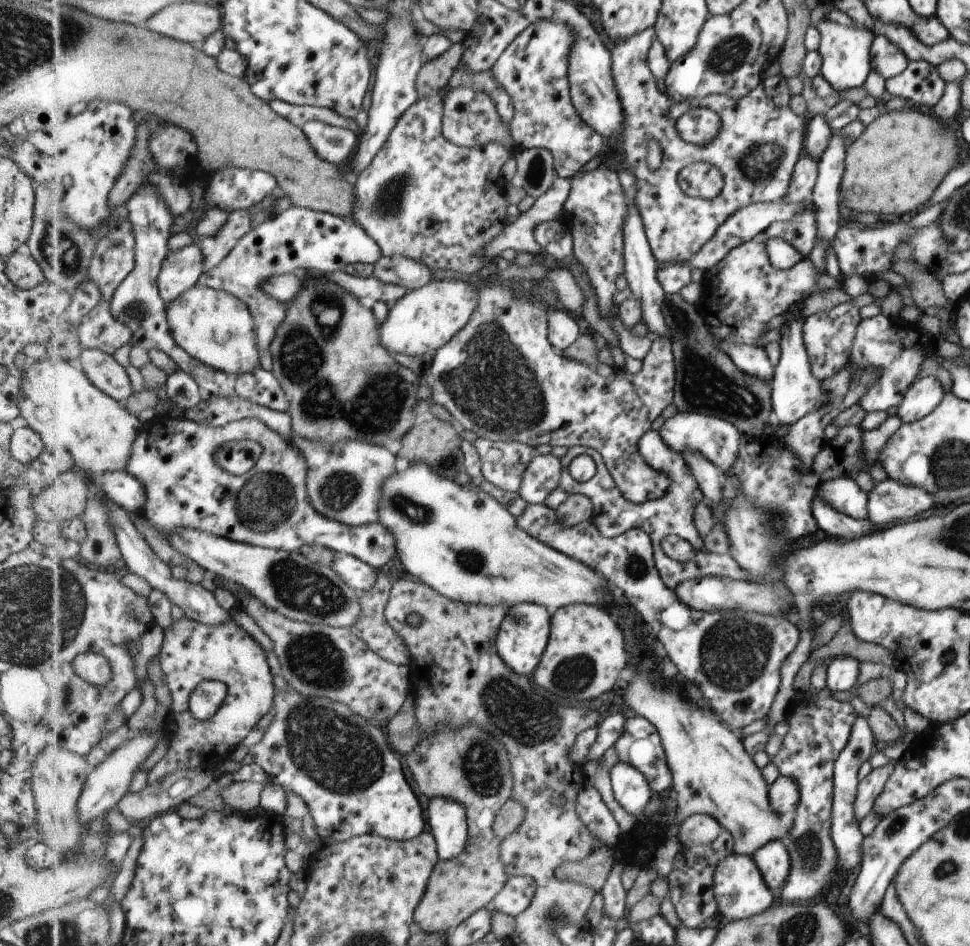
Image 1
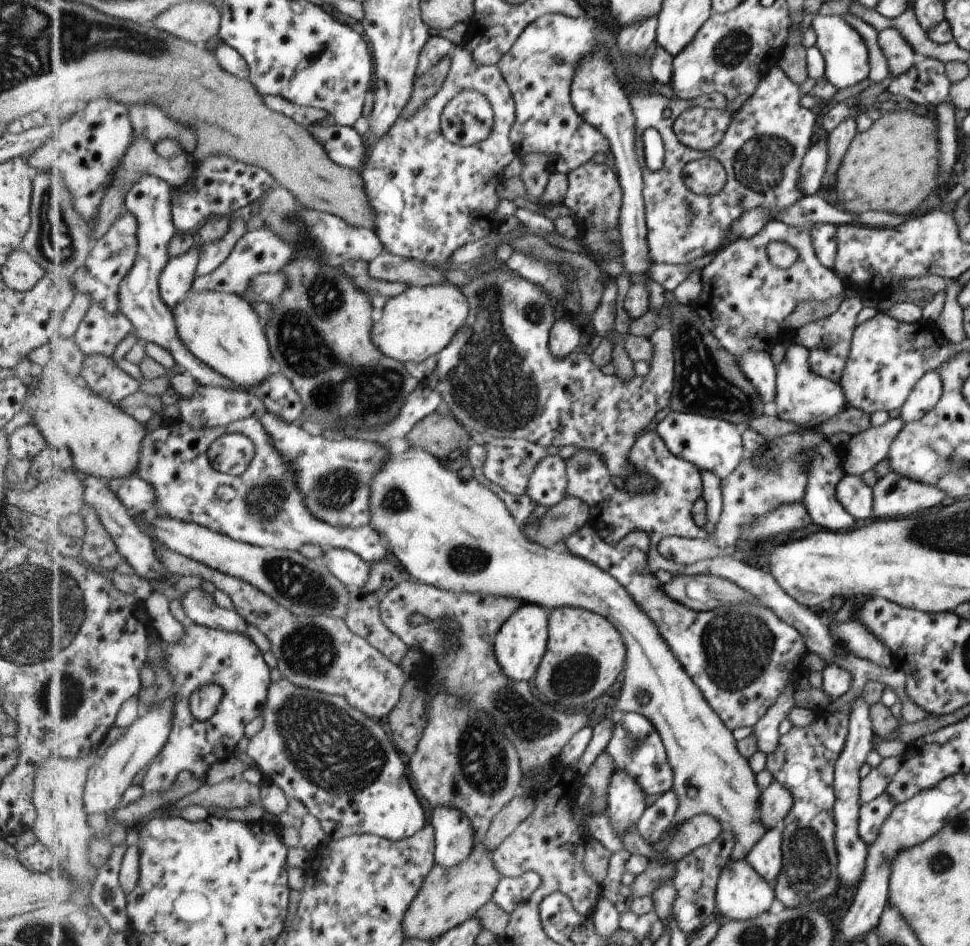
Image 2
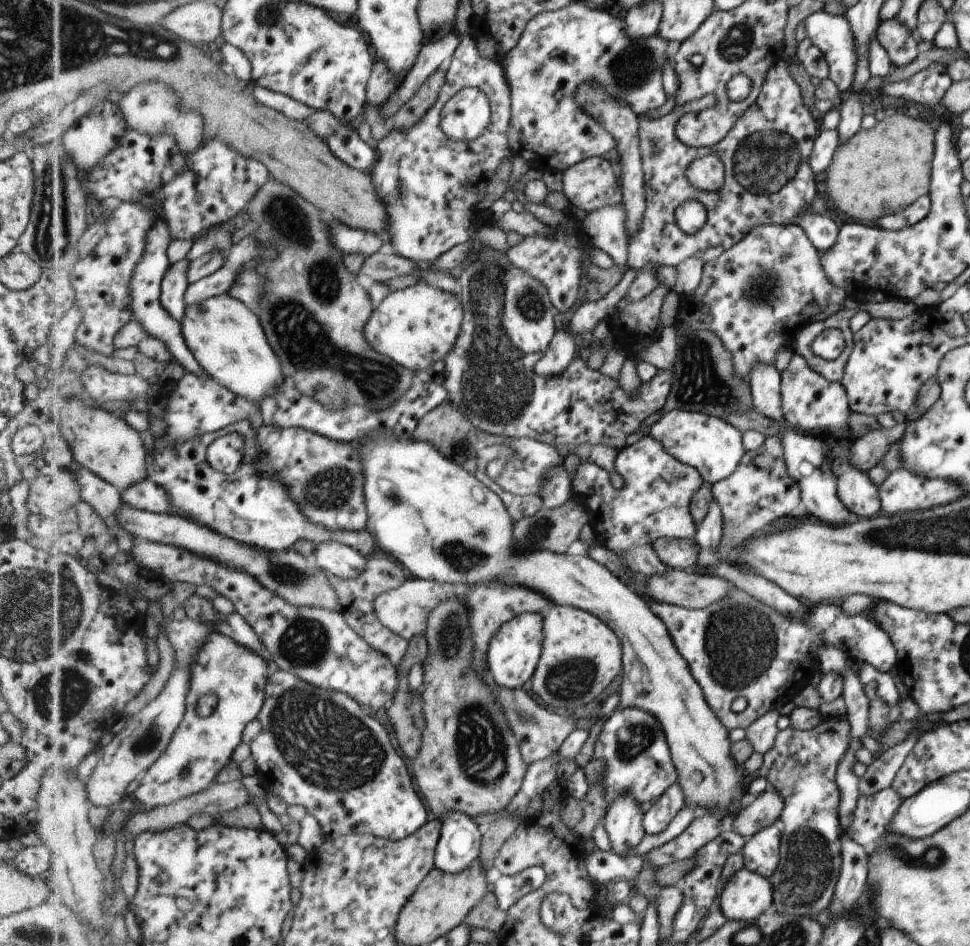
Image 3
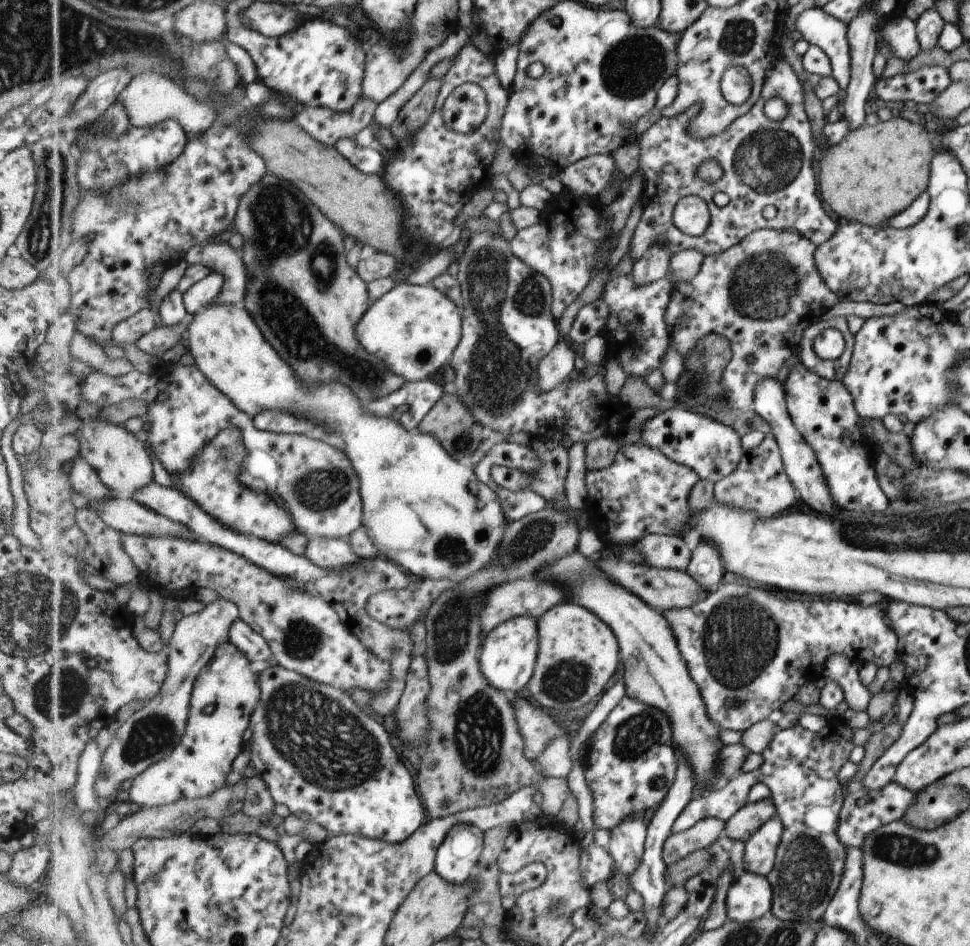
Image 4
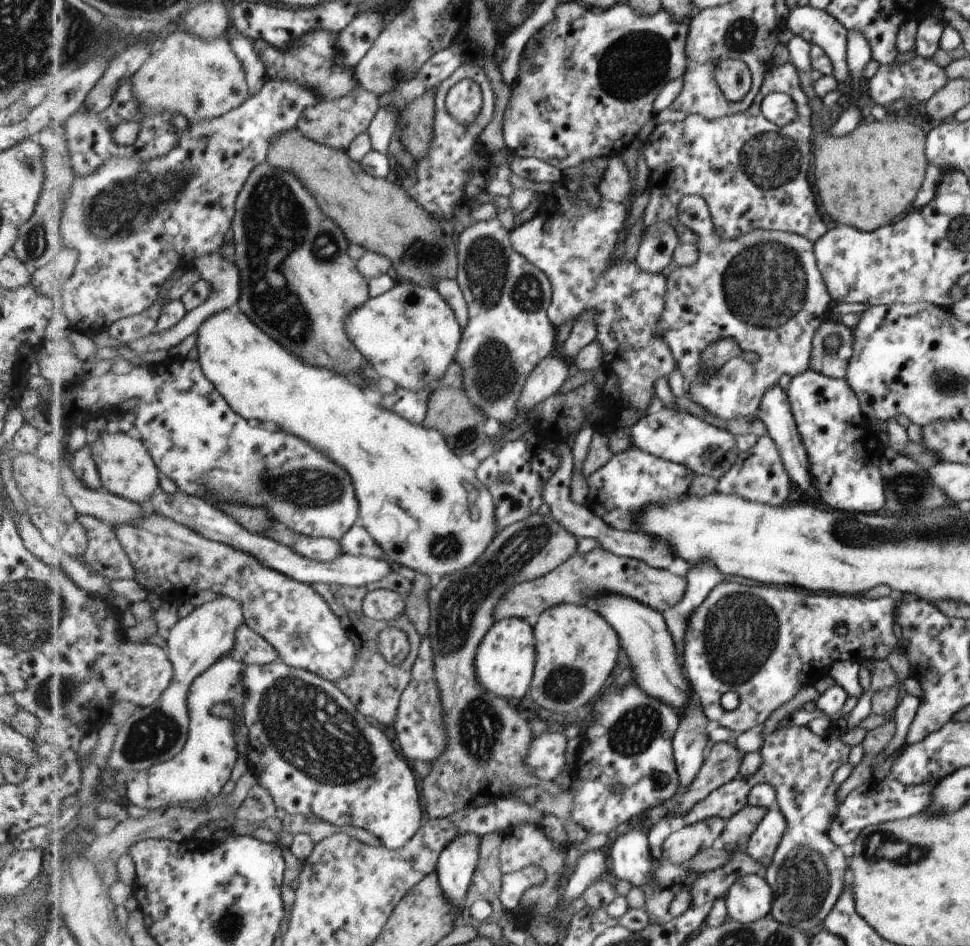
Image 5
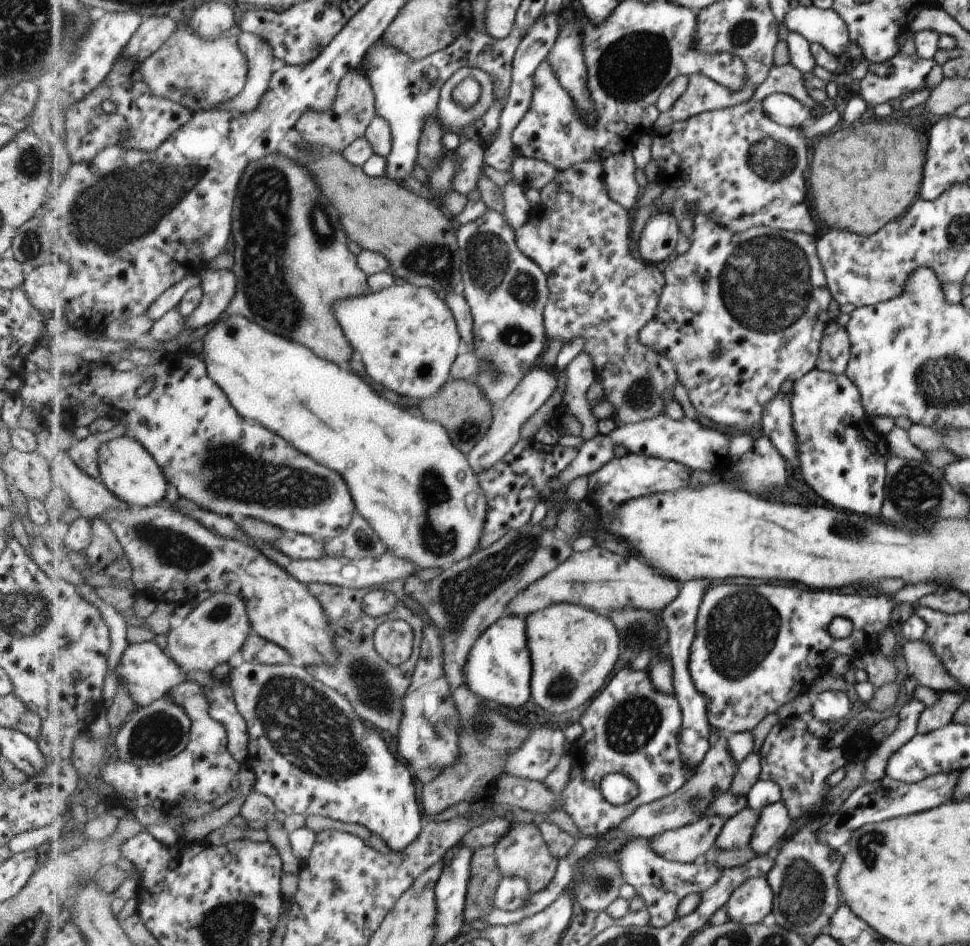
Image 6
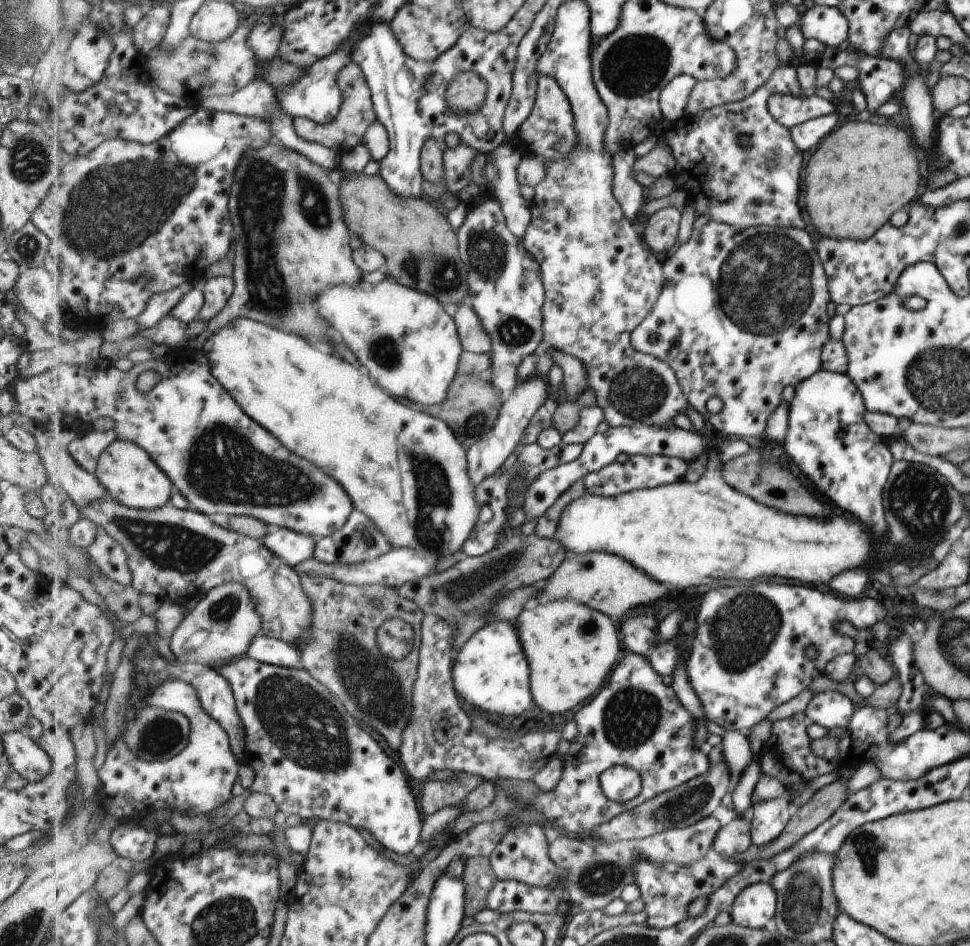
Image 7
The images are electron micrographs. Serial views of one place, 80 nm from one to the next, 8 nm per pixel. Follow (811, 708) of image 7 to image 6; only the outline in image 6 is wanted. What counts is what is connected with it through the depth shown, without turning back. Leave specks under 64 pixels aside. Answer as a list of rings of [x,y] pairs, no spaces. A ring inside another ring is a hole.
[[[822,691],[812,696],[811,700],[810,712],[812,716],[828,724],[845,718],[849,712],[849,702],[842,691]]]

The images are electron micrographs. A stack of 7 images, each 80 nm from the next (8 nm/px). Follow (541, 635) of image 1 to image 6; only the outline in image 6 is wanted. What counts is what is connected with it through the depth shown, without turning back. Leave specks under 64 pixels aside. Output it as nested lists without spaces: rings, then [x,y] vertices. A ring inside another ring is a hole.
[[[509,615],[492,624],[471,649],[464,675],[467,686],[486,701],[519,708],[532,698],[534,661],[531,656],[526,619]]]

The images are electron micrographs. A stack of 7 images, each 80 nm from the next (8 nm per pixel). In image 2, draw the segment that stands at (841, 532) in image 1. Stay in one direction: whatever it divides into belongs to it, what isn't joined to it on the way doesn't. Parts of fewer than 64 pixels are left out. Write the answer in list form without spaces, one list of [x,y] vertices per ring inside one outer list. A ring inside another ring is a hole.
[[[826,439],[816,447],[816,455],[812,458],[808,466],[806,487],[801,500],[812,522],[825,530],[829,528],[831,532],[846,531],[855,528],[855,526],[859,524],[859,522],[855,522],[854,517],[838,503],[835,496],[837,481],[844,474],[840,462],[840,452],[835,452],[836,449],[840,448],[833,448]]]

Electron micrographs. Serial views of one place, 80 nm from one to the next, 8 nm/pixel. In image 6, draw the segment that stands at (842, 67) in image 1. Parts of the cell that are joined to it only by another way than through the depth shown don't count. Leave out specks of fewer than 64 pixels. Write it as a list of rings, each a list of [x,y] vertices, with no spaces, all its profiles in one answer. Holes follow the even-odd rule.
[[[797,5],[788,10],[782,23],[789,33],[799,34],[809,44],[820,44],[844,65],[844,54],[850,40],[845,23],[830,8]]]

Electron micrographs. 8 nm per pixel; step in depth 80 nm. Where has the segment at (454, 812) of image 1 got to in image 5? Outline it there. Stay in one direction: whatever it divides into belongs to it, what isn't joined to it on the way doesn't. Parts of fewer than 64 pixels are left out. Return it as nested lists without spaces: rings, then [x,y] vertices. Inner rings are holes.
[[[461,833],[443,849],[438,860],[436,873],[442,890],[461,912],[477,870],[481,845],[481,835]]]

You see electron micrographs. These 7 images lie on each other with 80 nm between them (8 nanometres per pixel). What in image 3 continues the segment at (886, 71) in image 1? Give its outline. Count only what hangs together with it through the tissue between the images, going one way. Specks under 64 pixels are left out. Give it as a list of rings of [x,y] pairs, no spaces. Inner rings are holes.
[[[894,18],[880,21],[874,37],[885,49],[888,59],[895,67],[907,66],[919,54],[914,34]]]

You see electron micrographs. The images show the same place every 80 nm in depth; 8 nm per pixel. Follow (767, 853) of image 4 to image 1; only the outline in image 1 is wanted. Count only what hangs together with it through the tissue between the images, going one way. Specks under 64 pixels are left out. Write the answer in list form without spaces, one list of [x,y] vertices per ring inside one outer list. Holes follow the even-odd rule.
[[[783,841],[767,843],[751,855],[765,884],[776,895],[786,884],[791,872],[790,855]]]

